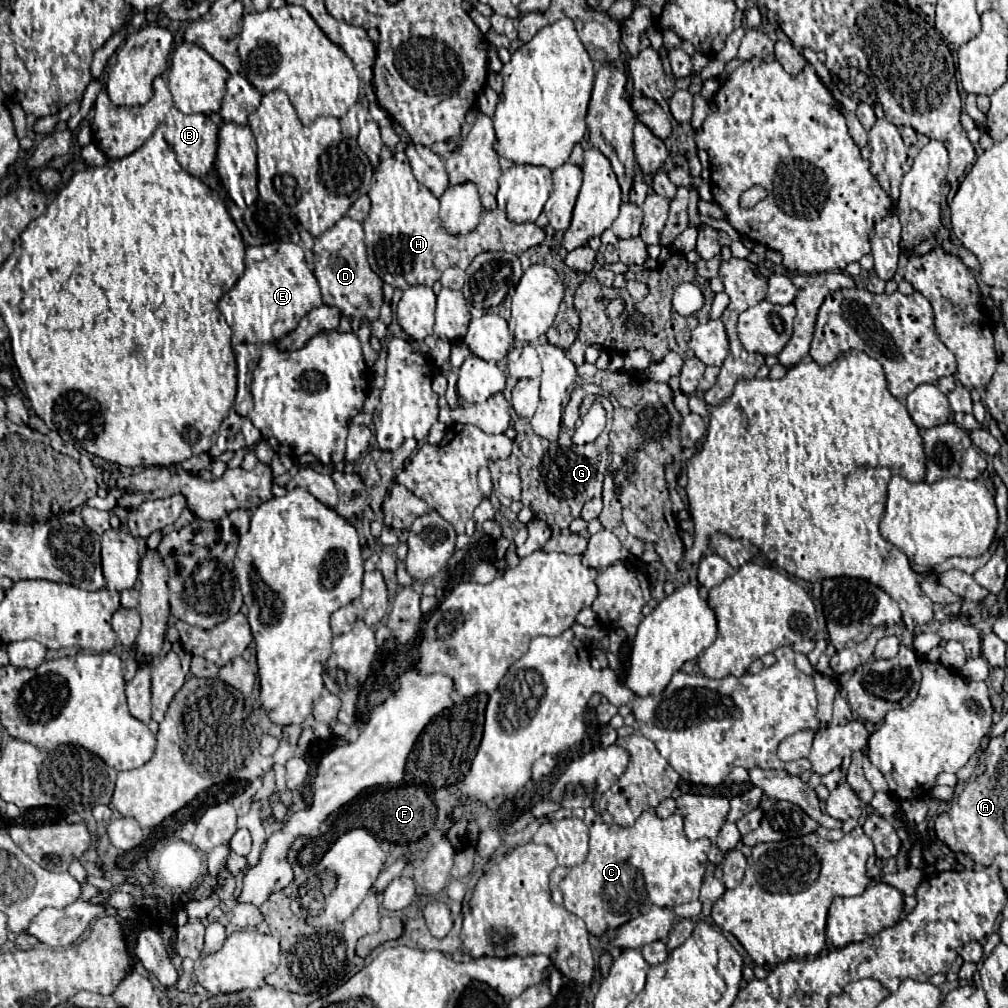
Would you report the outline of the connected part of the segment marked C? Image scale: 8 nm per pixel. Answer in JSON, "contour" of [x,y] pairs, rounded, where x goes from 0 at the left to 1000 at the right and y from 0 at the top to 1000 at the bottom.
{"contour":[[[642,803],[632,811],[628,820],[602,818],[598,816],[598,813],[592,811],[584,820],[584,848],[580,856],[564,862],[563,870],[555,876],[555,882],[559,886],[559,898],[563,904],[566,904],[568,908],[576,910],[582,916],[582,924],[586,928],[596,930],[602,924],[608,924],[618,916],[630,912],[632,908],[644,904],[646,898],[670,900],[676,896],[686,896],[693,892],[697,868],[703,858],[701,854],[703,840],[705,840],[703,832],[684,834],[680,830],[678,813],[674,809],[654,813],[648,803]]]}

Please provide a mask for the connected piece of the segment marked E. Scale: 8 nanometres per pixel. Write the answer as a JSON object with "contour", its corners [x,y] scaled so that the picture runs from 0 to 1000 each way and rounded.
{"contour":[[[265,241],[245,247],[243,271],[217,299],[227,323],[217,319],[217,324],[229,332],[229,339],[233,336],[229,346],[235,340],[269,340],[291,328],[309,307],[318,303],[318,287],[303,259],[301,247],[293,241]]]}

